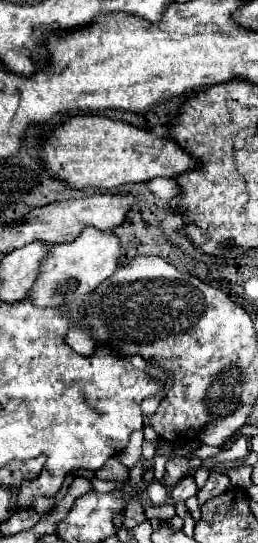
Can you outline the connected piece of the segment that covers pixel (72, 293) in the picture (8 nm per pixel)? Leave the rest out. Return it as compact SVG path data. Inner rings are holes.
M84 228L76 240L68 244L54 244L52 250L48 250L46 258L40 262L38 278L26 298L40 308L48 306L76 308L76 304L86 294L90 294L100 282L114 274L114 270L118 268L118 256L120 240L114 234L102 232L98 228Z

